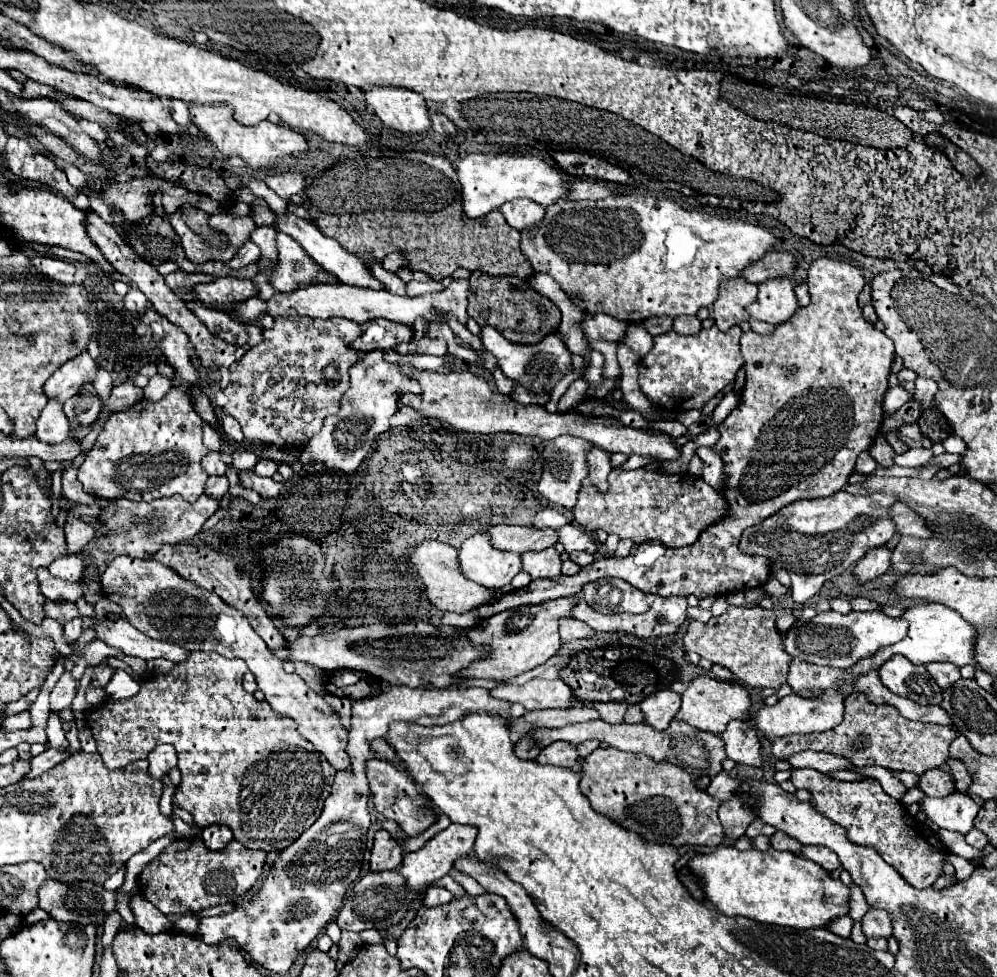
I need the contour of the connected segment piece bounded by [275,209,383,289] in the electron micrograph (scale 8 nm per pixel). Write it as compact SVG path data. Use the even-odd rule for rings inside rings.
M287 209L285 213L275 213L275 227L277 227L279 231L291 235L291 237L307 251L309 257L313 257L325 271L329 271L329 273L333 273L335 277L339 277L341 283L357 285L357 287L371 287L371 289L383 287L383 285L371 275L371 271L365 267L365 263L363 263L359 257L355 257L355 255L351 255L349 251L345 251L335 239L321 235L321 231L319 231L313 223L309 223L307 219L299 219L293 211Z

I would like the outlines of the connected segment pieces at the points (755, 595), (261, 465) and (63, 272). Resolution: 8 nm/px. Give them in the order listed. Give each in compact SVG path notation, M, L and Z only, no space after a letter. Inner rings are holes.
M763 587L749 589L749 591L745 593L745 601L751 603L751 605L761 605L761 607L765 607L765 609L773 609L773 601L771 601L771 597L765 595Z
M259 459L255 469L253 469L259 477L271 477L277 471L277 465L271 459Z
M35 257L33 267L37 267L49 281L59 285L73 285L75 283L75 265L61 259L51 257Z

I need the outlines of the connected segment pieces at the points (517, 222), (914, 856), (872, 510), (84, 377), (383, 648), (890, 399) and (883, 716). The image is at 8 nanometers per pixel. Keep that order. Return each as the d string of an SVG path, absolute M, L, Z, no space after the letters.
M515 199L511 203L505 203L501 209L499 209L507 223L521 231L523 227L531 227L531 225L537 225L539 219L543 219L543 211L545 207L539 205L539 203L533 203L531 199Z
M791 769L791 783L797 789L809 789L813 793L815 807L847 829L847 837L851 843L869 845L877 849L877 853L893 865L907 883L917 889L931 887L935 879L941 875L941 865L947 859L947 851L943 849L939 837L915 817L907 815L903 803L887 795L879 781L837 781L817 769Z
M837 491L835 497L825 499L795 501L763 519L759 525L747 527L741 535L739 549L745 555L777 559L783 569L793 573L793 601L805 603L825 581L841 575L869 549L885 545L895 535L895 527L887 519L887 507L895 501L897 499L891 495L849 495L845 491Z
M83 351L75 359L63 363L43 385L43 393L49 401L65 403L69 397L73 397L83 381L93 381L95 377L95 361L93 357Z
M407 621L399 625L375 623L355 629L347 627L333 633L319 633L315 637L295 633L287 637L287 645L291 647L293 661L317 665L323 671L353 669L379 677L389 685L421 687L423 683L433 683L437 689L455 683L457 679L453 679L453 675L479 657L479 651L467 643L465 629L447 625L435 627L423 621Z
M893 387L893 389L887 389L887 393L885 393L885 411L887 413L891 413L891 411L897 411L905 401L909 401L911 397L909 397L909 393L903 389L903 387Z
M851 693L845 697L845 715L843 721L823 733L815 735L785 735L773 741L773 755L777 759L787 759L799 751L825 751L833 755L847 757L857 767L881 765L885 769L923 773L927 769L941 767L947 759L947 749L951 741L959 735L957 727L943 727L931 723L909 721L893 705L875 705L867 699L865 693Z

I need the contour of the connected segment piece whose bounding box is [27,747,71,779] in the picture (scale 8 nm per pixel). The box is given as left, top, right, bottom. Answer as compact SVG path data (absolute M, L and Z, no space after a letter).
M49 747L47 751L43 751L41 755L37 755L37 757L31 759L31 771L27 773L27 779L39 777L41 773L49 771L51 767L55 767L57 763L61 763L63 759L67 759L69 755L71 755L69 749L63 751L63 749L51 749L51 747Z

